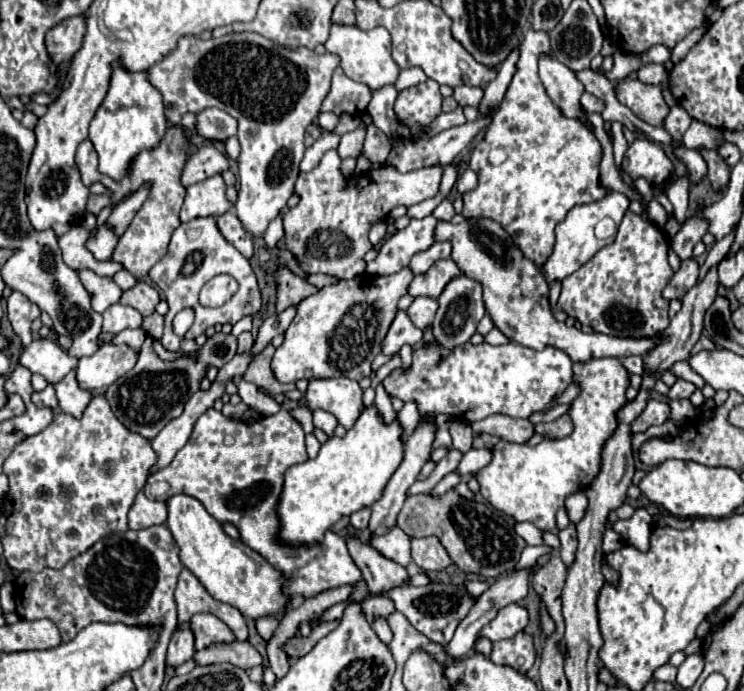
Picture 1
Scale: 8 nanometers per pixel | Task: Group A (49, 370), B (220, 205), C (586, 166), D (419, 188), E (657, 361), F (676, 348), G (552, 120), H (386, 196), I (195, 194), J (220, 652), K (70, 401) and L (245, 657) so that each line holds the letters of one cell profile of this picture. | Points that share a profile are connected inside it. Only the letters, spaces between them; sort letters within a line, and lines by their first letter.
A
B I
C G
D H
E F
J L
K

